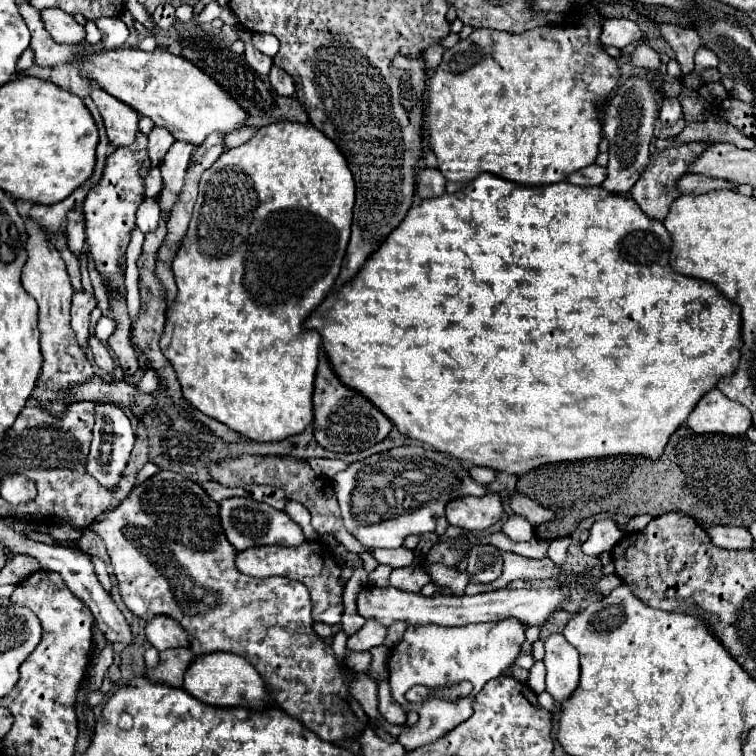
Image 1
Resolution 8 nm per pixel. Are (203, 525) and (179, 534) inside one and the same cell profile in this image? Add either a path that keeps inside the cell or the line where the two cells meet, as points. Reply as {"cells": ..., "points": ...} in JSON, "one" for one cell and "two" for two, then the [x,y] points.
{"cells":"one","points":[[191,533]]}

